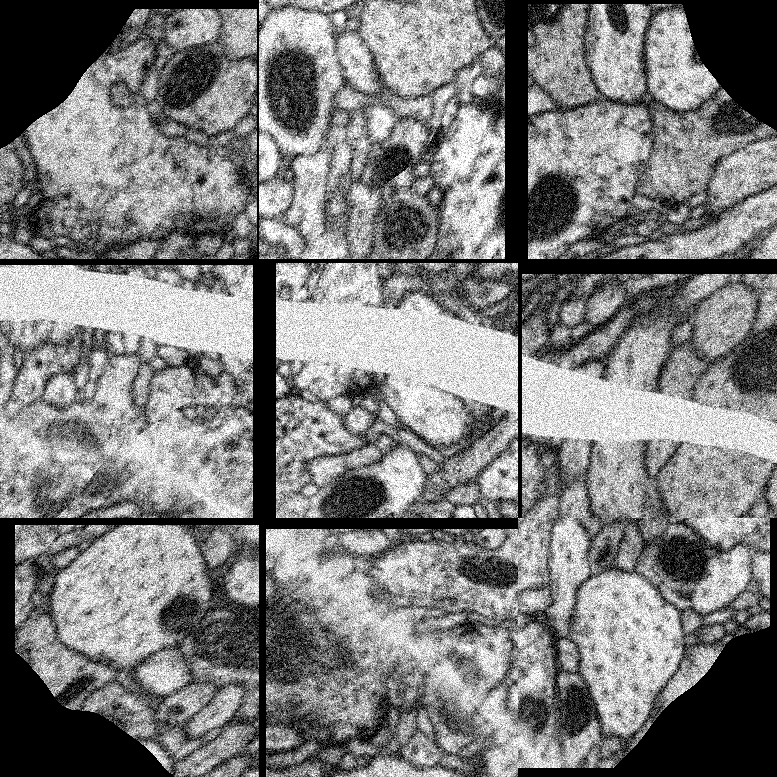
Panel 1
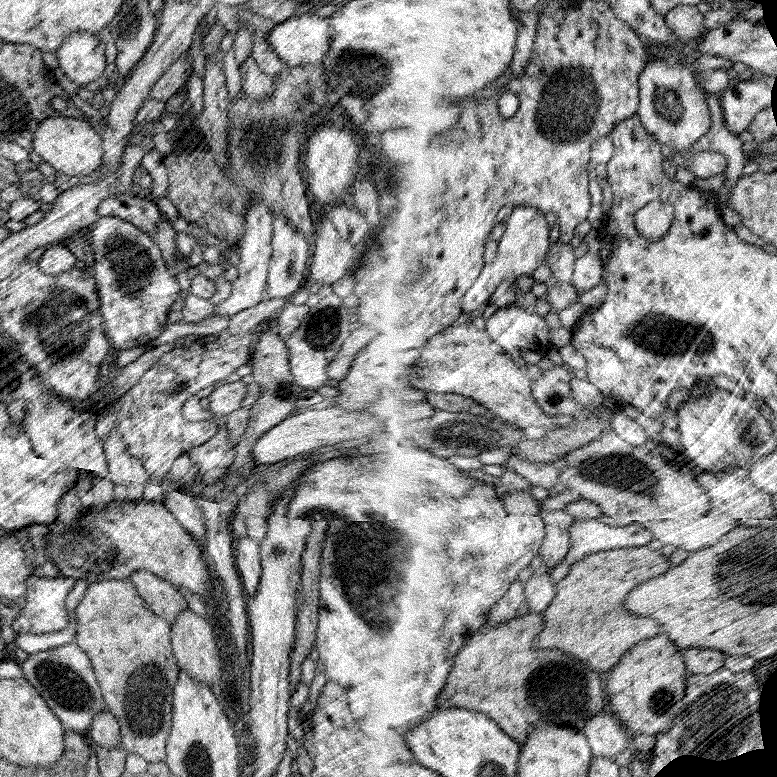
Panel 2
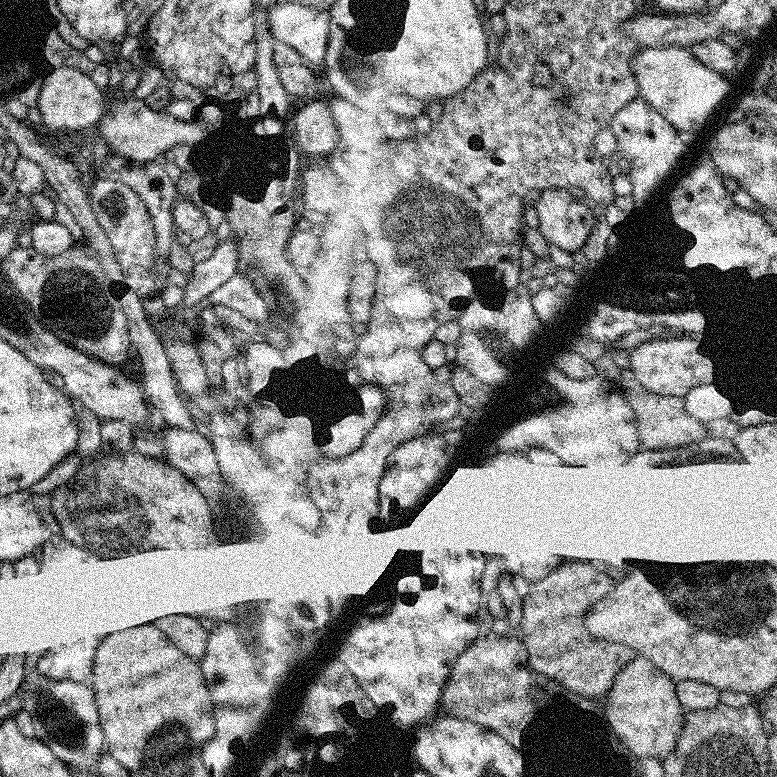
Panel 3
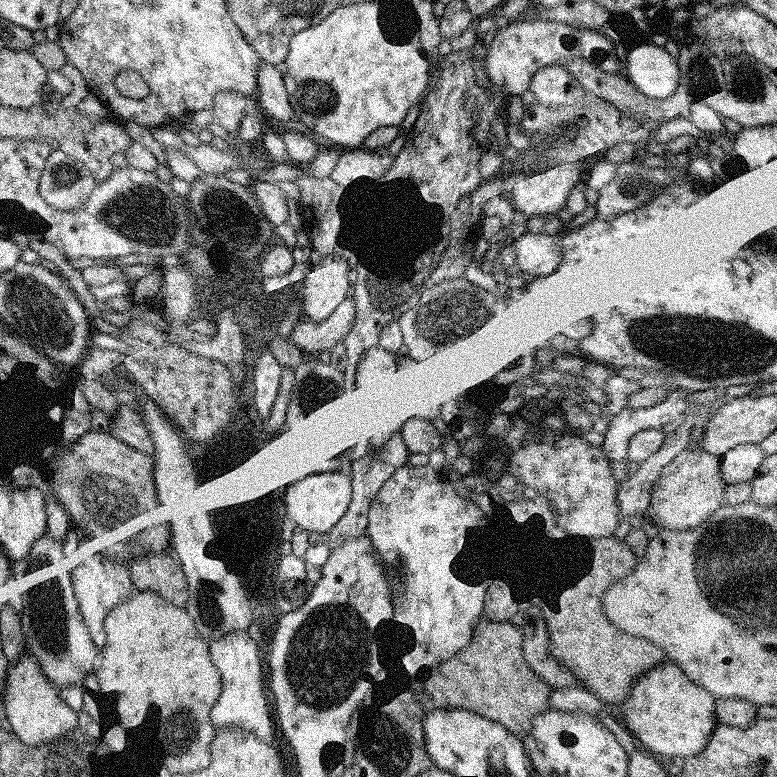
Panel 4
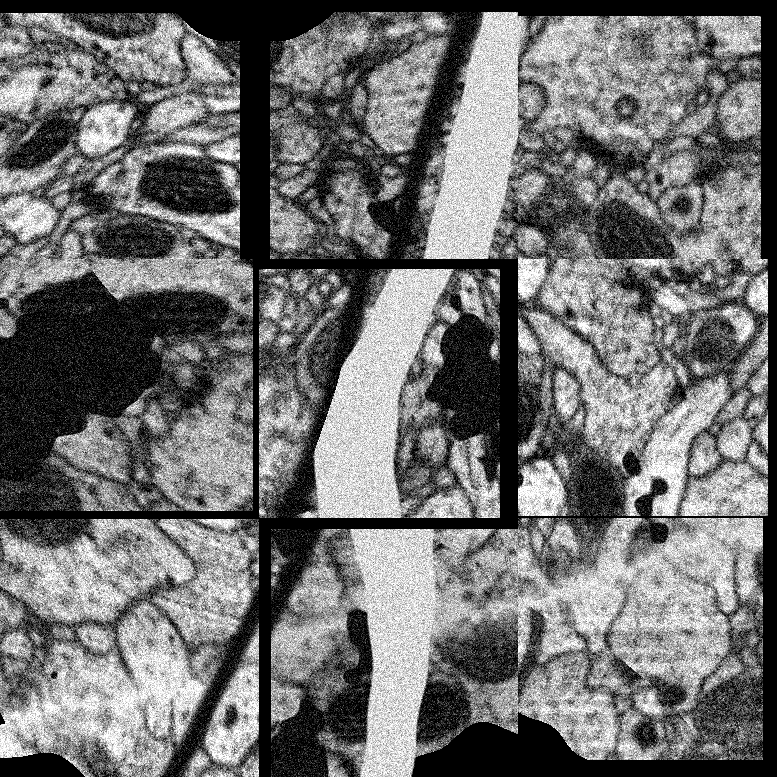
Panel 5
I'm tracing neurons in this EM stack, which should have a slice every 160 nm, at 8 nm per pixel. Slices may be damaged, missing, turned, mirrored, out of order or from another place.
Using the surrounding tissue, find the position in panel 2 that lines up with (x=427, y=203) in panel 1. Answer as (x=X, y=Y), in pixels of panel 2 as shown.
(x=457, y=466)

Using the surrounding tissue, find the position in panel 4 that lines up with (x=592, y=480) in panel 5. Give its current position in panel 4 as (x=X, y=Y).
(x=231, y=463)

